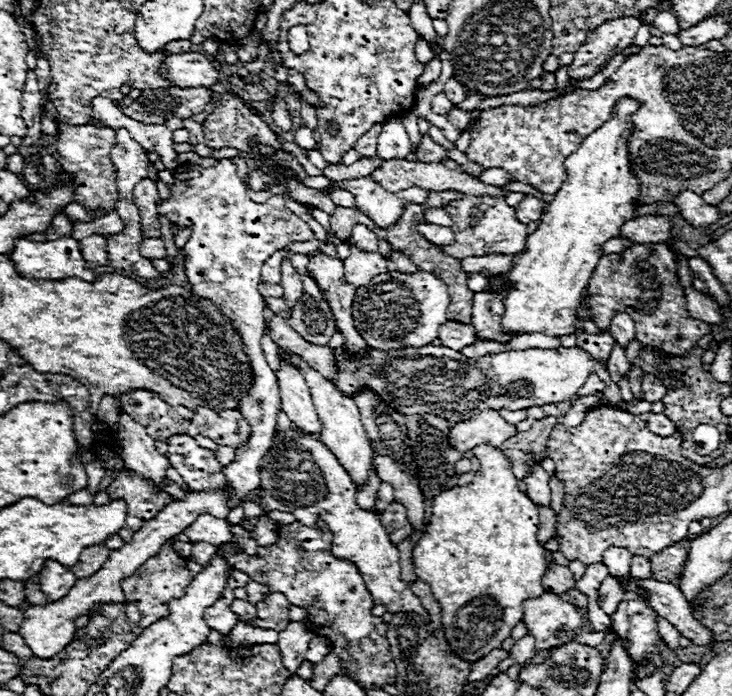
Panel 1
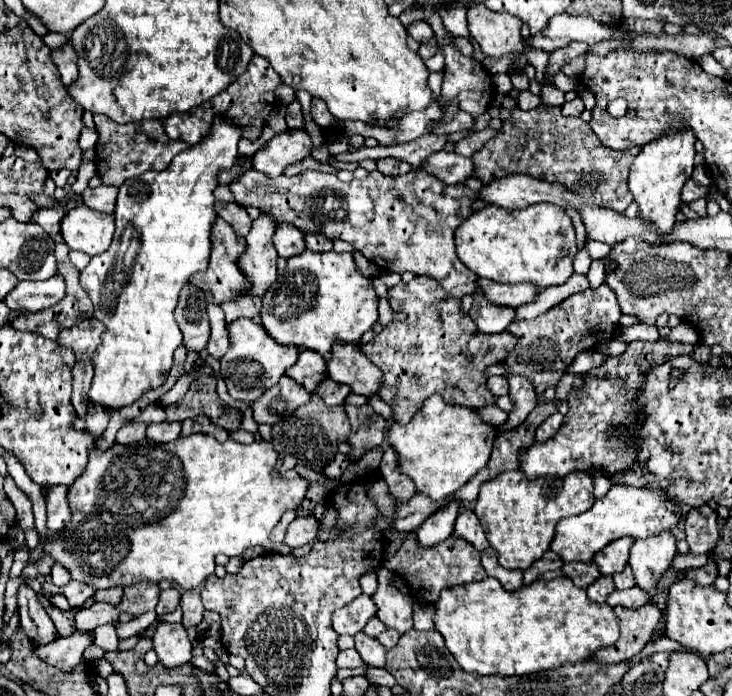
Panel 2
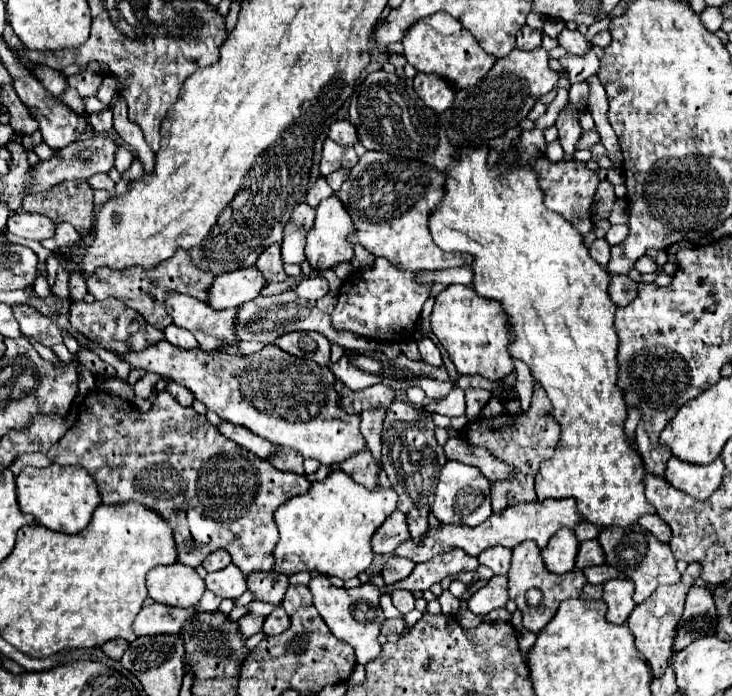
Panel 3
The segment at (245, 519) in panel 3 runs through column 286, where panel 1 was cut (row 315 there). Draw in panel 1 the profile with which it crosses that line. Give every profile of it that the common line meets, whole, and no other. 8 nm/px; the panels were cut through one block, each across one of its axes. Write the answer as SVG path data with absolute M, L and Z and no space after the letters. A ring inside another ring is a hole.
M476 292L474 294L474 312L472 312L472 326L480 340L490 338L496 342L506 344L512 336L500 332L500 316L502 316L502 300L490 292Z

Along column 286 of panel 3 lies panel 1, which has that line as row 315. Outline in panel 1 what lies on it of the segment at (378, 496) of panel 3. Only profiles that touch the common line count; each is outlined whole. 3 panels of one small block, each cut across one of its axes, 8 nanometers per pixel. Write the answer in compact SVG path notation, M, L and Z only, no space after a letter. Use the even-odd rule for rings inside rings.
M632 98L620 100L612 120L592 132L564 162L568 178L554 200L548 202L544 220L540 220L538 230L528 236L524 252L516 254L512 268L502 274L512 284L512 290L488 288L502 296L504 332L540 332L558 338L572 334L580 326L576 308L580 308L582 292L602 258L602 244L620 236L622 224L634 218L636 208L630 200L636 198L638 180L630 174L626 140L632 132L630 116L638 106L640 104Z

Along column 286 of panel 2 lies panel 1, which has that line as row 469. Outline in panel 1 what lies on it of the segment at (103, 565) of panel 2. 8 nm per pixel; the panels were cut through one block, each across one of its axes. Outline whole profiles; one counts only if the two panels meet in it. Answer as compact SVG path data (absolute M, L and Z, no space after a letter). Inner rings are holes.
M480 444L472 448L472 452L480 460L480 470L476 472L474 482L454 486L432 500L432 520L412 552L416 576L430 584L434 598L442 606L444 636L450 650L470 664L484 658L494 648L500 648L500 644L510 636L512 628L522 618L522 602L546 592L542 576L548 570L548 564L554 562L552 552L544 550L536 540L540 524L538 506L518 490L518 480L510 470L508 458L502 450L488 444Z

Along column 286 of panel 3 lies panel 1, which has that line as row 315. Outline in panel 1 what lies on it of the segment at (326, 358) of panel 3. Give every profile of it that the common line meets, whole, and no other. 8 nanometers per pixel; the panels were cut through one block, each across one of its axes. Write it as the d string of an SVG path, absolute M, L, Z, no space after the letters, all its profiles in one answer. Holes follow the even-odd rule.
M316 250L316 252L310 254L308 274L314 278L314 282L318 284L318 288L324 294L324 300L330 304L330 310L332 310L334 320L336 320L336 328L338 328L338 332L344 334L344 348L348 350L348 356L364 354L370 346L358 334L358 330L354 328L354 320L352 320L352 304L354 304L354 296L356 296L356 286L352 286L352 284L348 284L344 280L344 264L342 264L342 260L336 258L336 256L328 256L322 250Z

